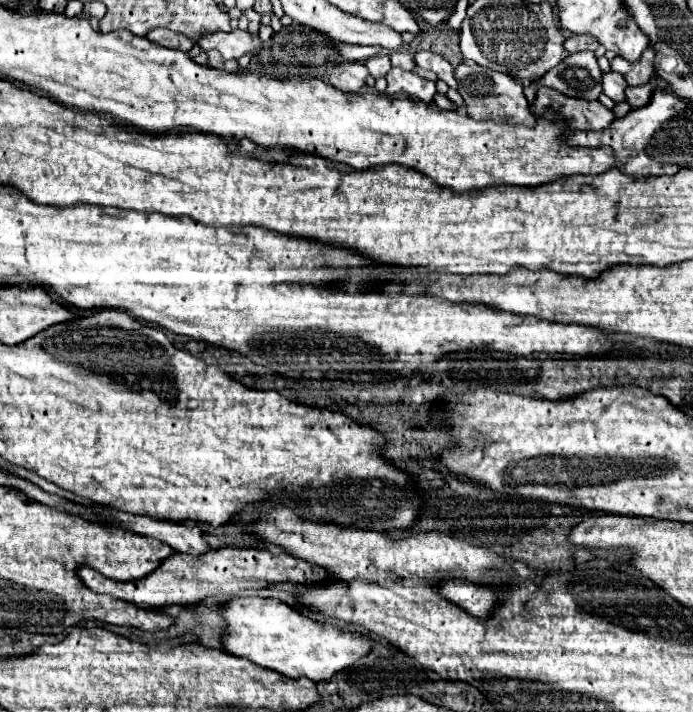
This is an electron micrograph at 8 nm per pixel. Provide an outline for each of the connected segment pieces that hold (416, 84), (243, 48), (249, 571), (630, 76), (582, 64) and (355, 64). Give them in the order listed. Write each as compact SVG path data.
M392 67L388 71L386 81L388 81L386 93L390 93L390 95L410 95L424 103L432 103L432 95L436 93L434 81L424 79L412 71L398 69L398 67Z
M234 29L230 33L202 33L200 39L198 39L198 45L204 49L204 51L212 51L212 49L218 49L224 59L240 59L244 53L254 53L256 55L256 49L262 47L262 41L260 37L252 37L248 31L242 31L242 29Z
M222 547L222 549L212 549L198 557L186 553L174 553L168 559L164 559L150 575L136 581L114 581L94 571L88 565L78 567L76 575L94 593L108 593L116 599L142 605L142 607L164 607L164 605L192 605L202 601L208 595L218 595L218 593L236 595L242 589L260 589L266 585L266 581L274 581L274 583L288 581L288 583L304 585L312 579L312 565L302 559L290 557L286 553L274 555L266 549Z
M648 47L644 53L642 53L642 57L638 59L638 61L626 61L626 59L622 59L622 57L614 57L612 59L612 71L616 71L616 73L620 73L624 79L626 79L626 83L628 85L644 85L644 83L648 83L652 77L654 77L654 57L656 57L656 51L652 49L652 47Z
M578 51L560 61L552 71L534 83L534 87L556 87L564 95L580 99L598 99L602 93L600 67L594 51Z
M346 61L346 63L340 63L332 69L328 81L330 85L334 85L338 91L344 91L344 93L354 93L358 89L362 89L366 85L366 77L370 75L368 67L360 61Z

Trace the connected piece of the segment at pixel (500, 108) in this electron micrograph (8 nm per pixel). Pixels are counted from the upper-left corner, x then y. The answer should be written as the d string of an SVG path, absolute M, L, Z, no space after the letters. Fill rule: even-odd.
M460 63L458 67L454 67L454 77L458 81L458 93L464 97L468 115L472 119L496 117L508 123L522 123L528 127L534 123L534 115L528 109L528 101L522 93L522 83L518 79L512 79L510 75L502 75L488 67L480 67L476 63Z

